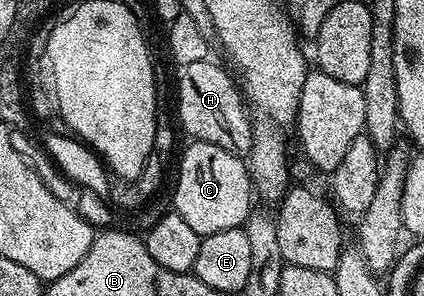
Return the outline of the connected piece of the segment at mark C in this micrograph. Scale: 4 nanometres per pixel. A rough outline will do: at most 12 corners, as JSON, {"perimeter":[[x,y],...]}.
{"perimeter":[[200,141],[181,155],[172,210],[202,237],[244,228],[246,160]]}

